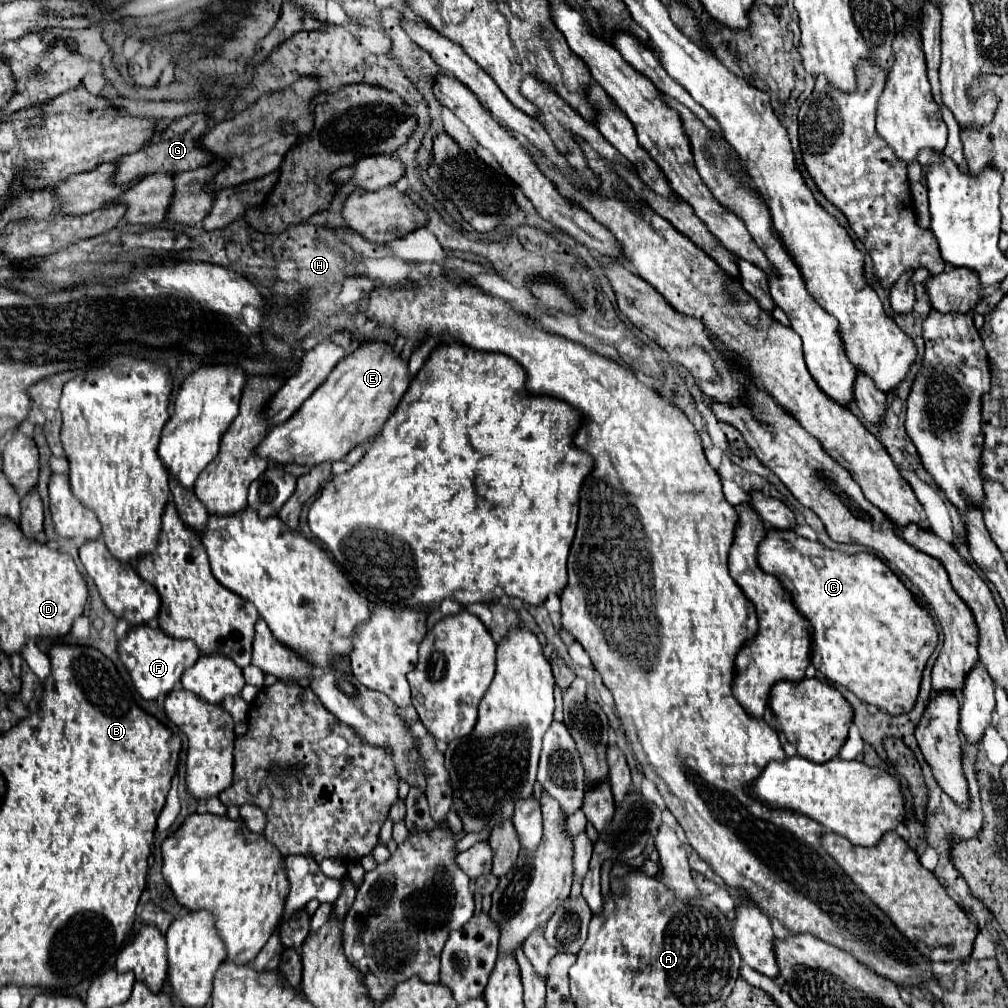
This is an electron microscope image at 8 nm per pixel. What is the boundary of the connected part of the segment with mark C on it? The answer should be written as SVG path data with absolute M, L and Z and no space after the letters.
M769 529L765 539L759 543L759 567L771 575L775 575L793 595L793 603L795 607L811 621L811 625L815 627L815 633L813 633L813 647L811 647L811 663L815 669L819 669L825 677L829 677L831 681L847 687L849 691L853 691L861 701L865 703L871 703L871 705L877 705L879 709L885 709L889 715L903 715L903 713L909 713L917 701L917 695L919 695L919 683L921 683L921 675L923 675L923 669L925 669L925 663L927 659L931 657L931 653L935 651L937 647L937 639L939 639L939 633L937 633L937 627L935 627L935 621L931 619L929 611L925 607L921 607L917 603L917 599L913 597L913 593L901 583L901 579L877 557L873 555L867 555L867 553L857 553L857 555L847 555L847 553L839 553L839 551L831 551L827 547L823 547L821 543L813 543L809 539L803 539L799 537L795 531L783 531L783 529Z

